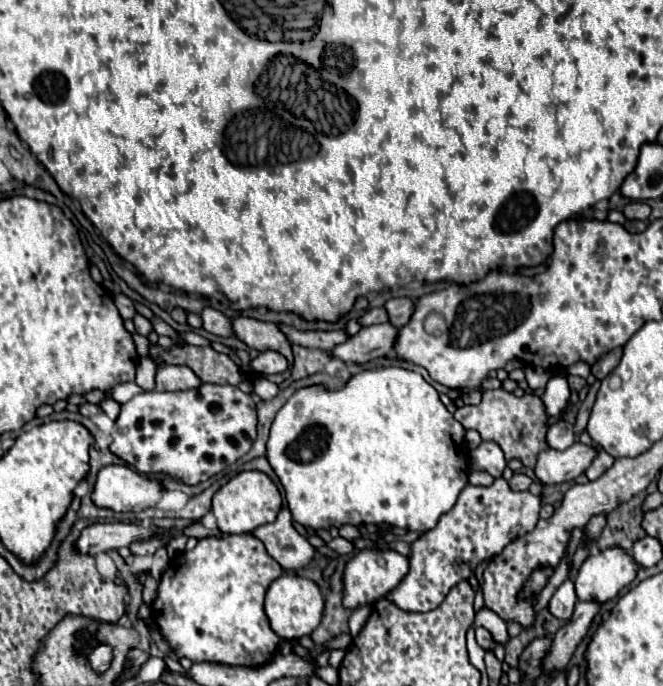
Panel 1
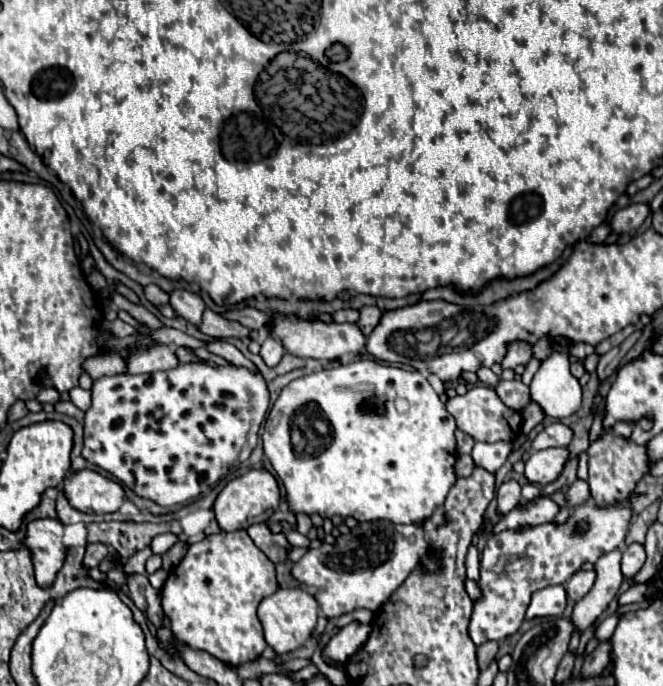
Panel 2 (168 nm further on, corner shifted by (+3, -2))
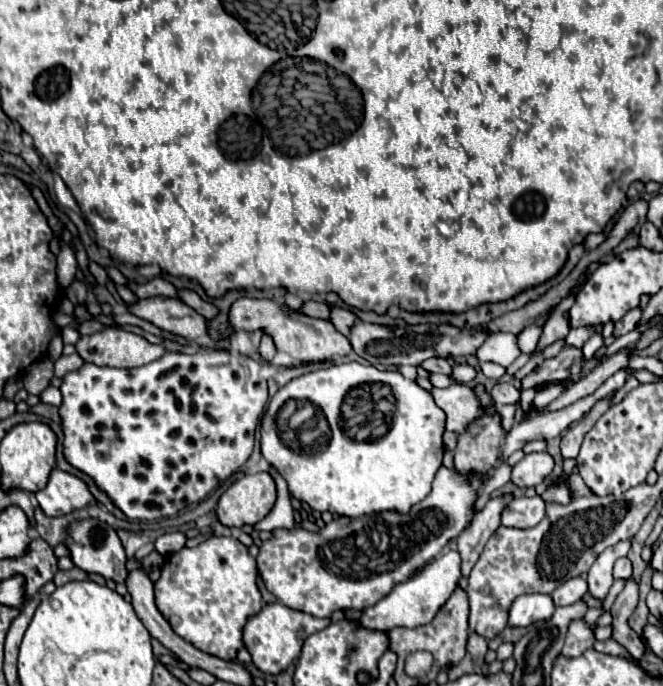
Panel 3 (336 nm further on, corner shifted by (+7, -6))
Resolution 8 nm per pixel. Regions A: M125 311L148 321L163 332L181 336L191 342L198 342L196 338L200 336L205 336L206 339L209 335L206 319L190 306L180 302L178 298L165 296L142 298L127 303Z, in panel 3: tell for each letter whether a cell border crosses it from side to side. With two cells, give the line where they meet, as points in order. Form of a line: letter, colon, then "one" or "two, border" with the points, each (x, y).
A: one

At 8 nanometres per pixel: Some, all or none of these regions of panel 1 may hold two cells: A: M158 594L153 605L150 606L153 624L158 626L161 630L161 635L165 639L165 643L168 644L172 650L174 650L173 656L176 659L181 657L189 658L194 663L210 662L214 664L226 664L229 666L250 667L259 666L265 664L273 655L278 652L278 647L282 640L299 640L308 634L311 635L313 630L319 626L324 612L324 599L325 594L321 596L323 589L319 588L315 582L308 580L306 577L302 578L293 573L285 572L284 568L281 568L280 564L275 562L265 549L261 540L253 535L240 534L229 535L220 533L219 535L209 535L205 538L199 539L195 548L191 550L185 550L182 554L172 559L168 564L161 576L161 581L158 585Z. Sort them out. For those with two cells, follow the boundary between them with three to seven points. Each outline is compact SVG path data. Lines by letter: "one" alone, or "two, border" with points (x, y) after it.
A: two, border (284, 572), (266, 589), (263, 601), (263, 609), (269, 626), (282, 639)

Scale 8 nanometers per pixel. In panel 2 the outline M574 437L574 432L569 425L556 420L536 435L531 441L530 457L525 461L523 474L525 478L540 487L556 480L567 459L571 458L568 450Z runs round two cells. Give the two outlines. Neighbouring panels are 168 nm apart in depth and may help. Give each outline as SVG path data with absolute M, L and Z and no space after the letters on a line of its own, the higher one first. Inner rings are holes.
M556 420L536 435L531 441L531 451L545 450L552 447L567 447L574 437L569 425Z
M552 447L545 450L530 451L530 457L525 461L525 469L523 474L525 478L540 487L556 480L567 459L571 458L568 447Z

